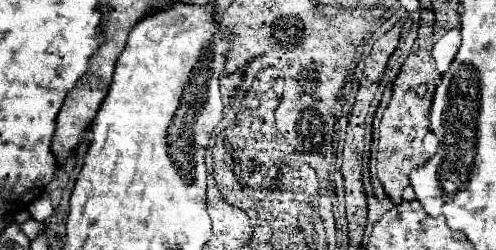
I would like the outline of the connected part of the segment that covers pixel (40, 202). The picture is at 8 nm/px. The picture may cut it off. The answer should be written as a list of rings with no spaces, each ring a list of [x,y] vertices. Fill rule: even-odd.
[[[45,194],[45,196],[39,196],[37,200],[33,200],[27,209],[31,217],[35,218],[35,220],[39,220],[39,222],[43,222],[43,220],[49,220],[49,218],[53,216],[51,200],[49,200],[49,196],[47,196],[47,194]]]

